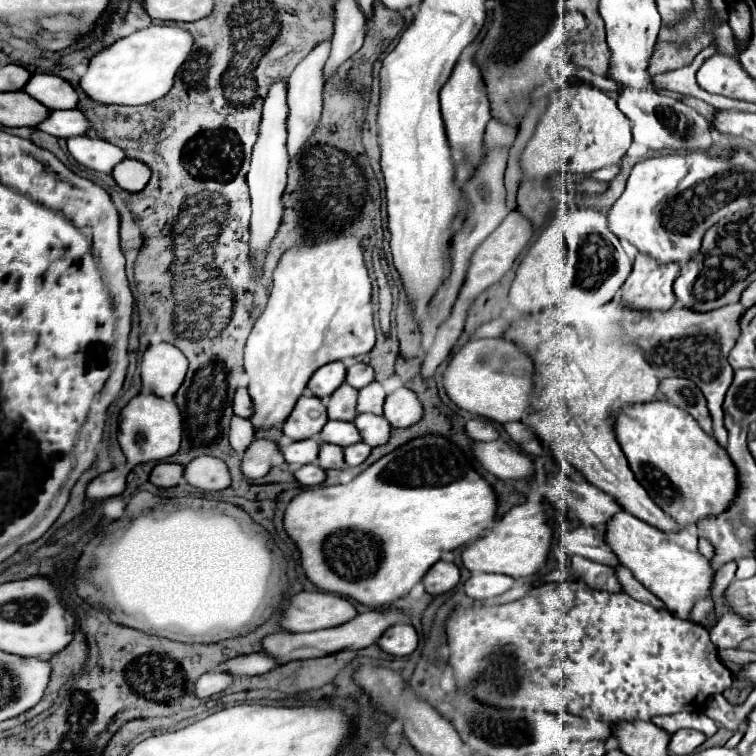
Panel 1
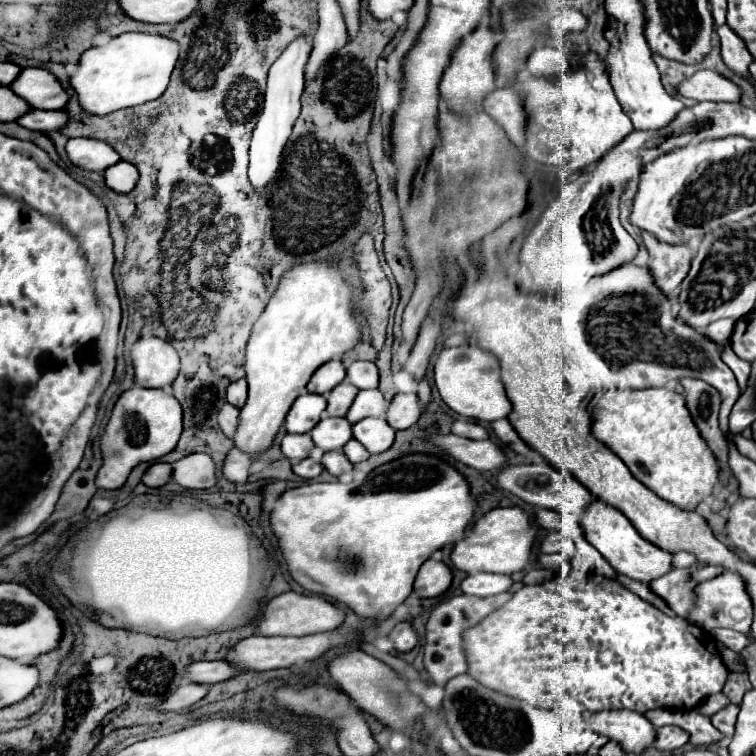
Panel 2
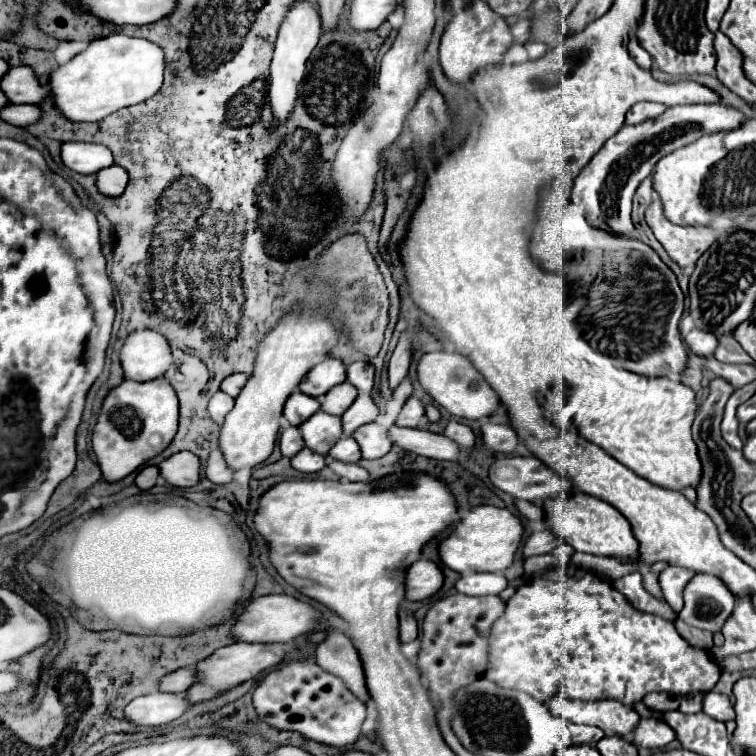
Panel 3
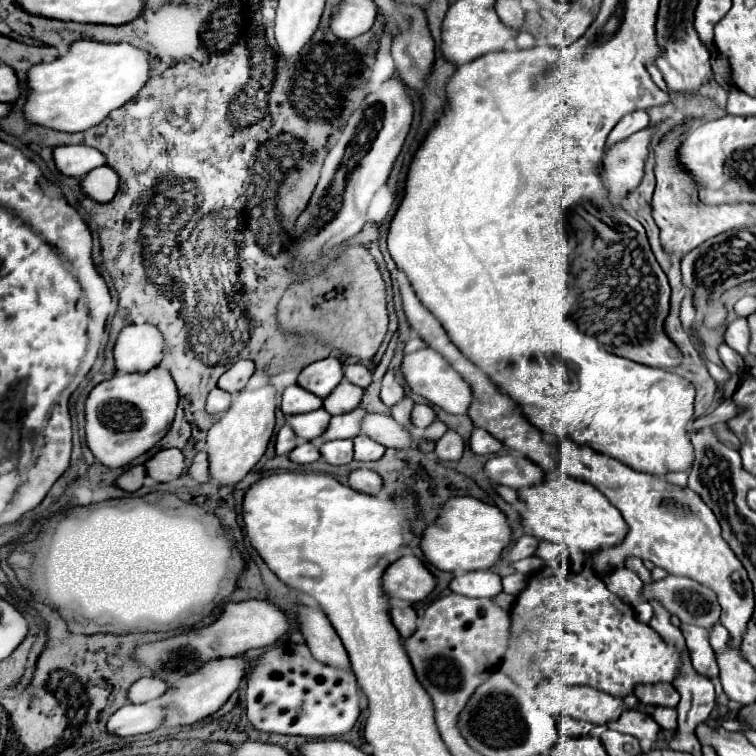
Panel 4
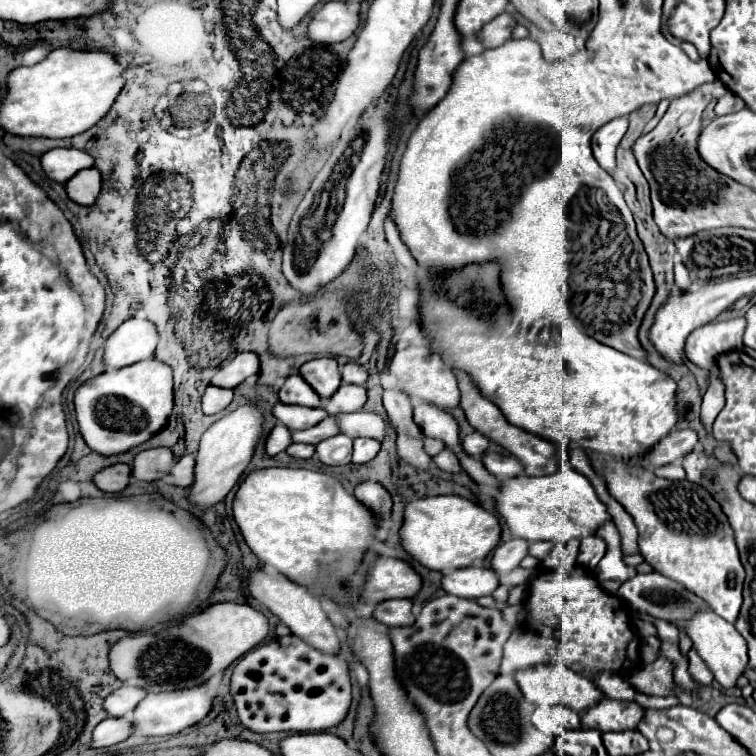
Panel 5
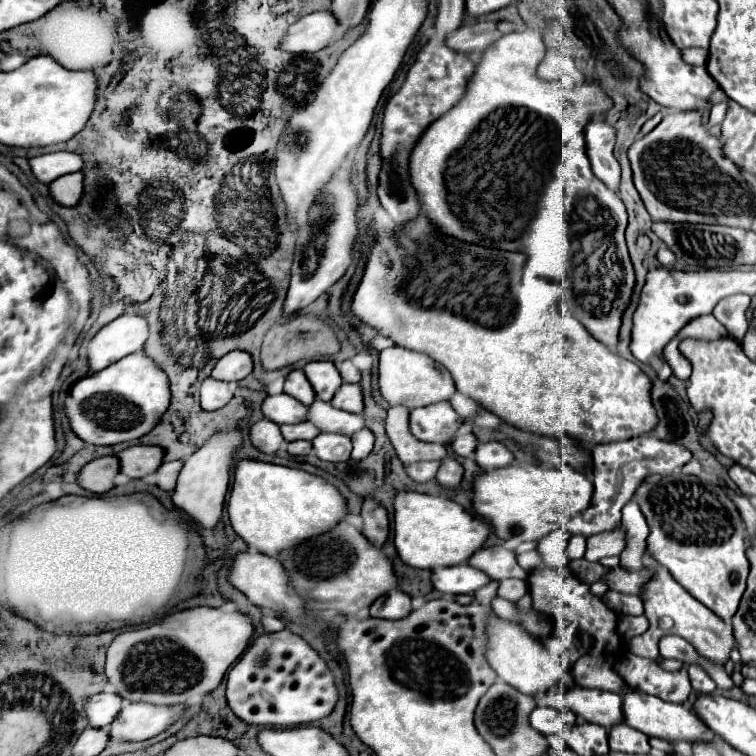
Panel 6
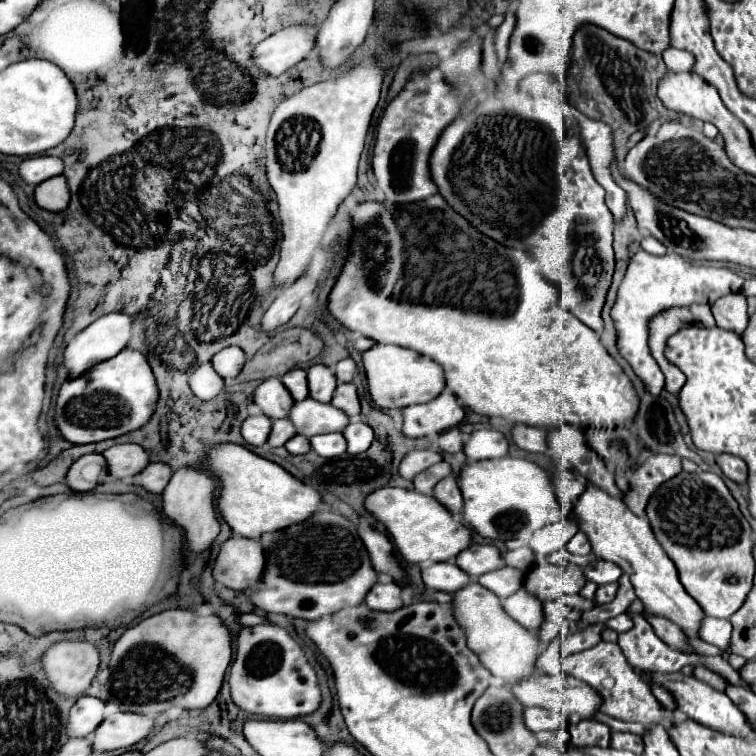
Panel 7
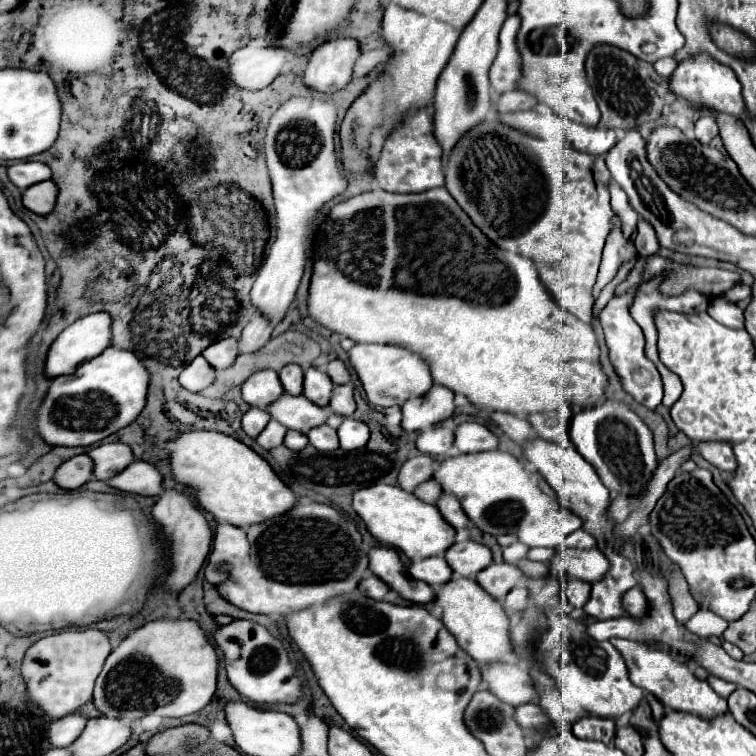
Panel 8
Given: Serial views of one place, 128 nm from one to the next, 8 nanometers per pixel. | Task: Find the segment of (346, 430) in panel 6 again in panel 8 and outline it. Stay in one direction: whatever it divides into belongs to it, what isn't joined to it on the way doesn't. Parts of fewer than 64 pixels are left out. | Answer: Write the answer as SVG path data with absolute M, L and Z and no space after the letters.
M282 394L276 398L272 404L268 404L266 410L274 420L284 424L286 428L298 430L306 434L310 428L320 426L322 422L328 420L328 410L312 404L306 396L290 396Z

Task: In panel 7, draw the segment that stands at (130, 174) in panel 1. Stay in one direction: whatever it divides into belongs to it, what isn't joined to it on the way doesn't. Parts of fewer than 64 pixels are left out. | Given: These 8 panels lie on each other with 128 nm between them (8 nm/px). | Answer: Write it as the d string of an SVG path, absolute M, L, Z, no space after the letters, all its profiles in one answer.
M56 176L56 178L48 178L42 184L38 184L34 188L34 202L42 210L62 212L70 202L66 178L64 176Z

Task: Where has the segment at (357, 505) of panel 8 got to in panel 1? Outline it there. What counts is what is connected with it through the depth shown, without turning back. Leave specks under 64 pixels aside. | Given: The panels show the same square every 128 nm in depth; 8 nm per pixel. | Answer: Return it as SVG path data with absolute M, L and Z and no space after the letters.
M538 500L526 502L530 504L514 508L516 514L514 510L508 510L498 522L494 522L492 530L486 536L476 538L462 550L462 564L470 572L498 572L512 578L524 578L532 576L546 564L554 540L554 530L542 516L542 506L538 504Z

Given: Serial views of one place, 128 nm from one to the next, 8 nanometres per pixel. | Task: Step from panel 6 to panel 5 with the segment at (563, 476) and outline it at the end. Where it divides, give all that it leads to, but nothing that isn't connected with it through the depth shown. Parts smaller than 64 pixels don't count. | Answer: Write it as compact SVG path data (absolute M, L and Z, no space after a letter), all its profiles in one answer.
M562 466L548 476L522 474L512 480L502 480L494 500L496 510L504 518L512 538L522 538L528 542L586 538L592 536L594 530L610 518L606 506L596 496L590 480L568 466Z

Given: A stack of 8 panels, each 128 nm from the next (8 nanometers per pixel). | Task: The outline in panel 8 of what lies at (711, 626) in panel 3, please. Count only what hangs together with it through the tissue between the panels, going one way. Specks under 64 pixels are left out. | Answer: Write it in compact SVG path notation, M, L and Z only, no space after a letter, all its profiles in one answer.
M562 544L548 566L550 572L556 574L560 580L564 580L568 574L584 582L594 582L606 574L608 560L596 548L570 548Z

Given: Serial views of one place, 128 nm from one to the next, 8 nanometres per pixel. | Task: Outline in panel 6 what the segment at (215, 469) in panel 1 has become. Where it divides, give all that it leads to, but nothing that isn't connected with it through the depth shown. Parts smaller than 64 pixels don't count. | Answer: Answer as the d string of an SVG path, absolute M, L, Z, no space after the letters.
M130 446L116 454L120 460L120 472L128 478L144 478L148 474L154 474L158 466L162 464L164 452L158 446Z

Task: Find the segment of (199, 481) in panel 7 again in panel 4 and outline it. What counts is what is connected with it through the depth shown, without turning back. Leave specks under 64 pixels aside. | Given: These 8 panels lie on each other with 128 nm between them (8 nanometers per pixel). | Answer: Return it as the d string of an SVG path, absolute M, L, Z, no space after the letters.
M266 384L258 390L244 390L234 398L228 412L216 424L212 424L206 436L210 484L234 486L254 468L254 464L262 458L272 438L274 412L278 404L280 404L280 394L272 384Z

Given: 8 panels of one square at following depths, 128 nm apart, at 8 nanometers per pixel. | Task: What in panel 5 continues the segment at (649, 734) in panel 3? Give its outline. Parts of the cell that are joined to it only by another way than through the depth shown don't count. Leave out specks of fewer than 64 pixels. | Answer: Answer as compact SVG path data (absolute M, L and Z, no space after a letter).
M608 696L590 706L582 716L582 722L588 728L596 728L600 732L636 730L636 724L640 720L642 720L642 708L636 702L612 700Z

